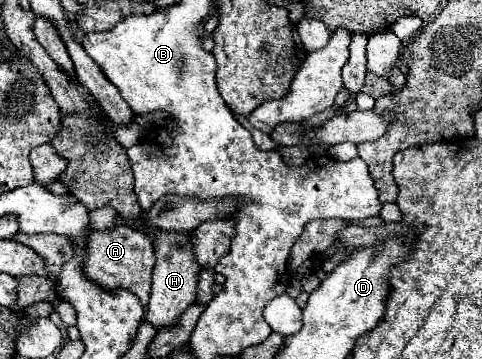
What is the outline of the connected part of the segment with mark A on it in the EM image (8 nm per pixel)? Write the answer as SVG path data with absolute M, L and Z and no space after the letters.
M115 226L109 230L93 230L87 238L87 256L83 264L83 274L105 290L129 290L143 306L147 306L151 294L151 274L155 266L155 254L151 240L145 232L133 230L129 226Z

